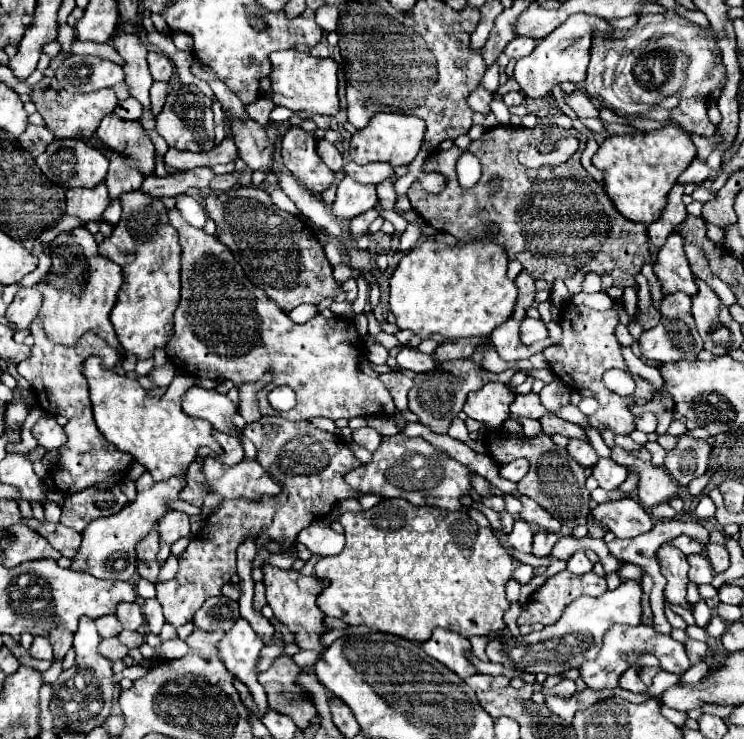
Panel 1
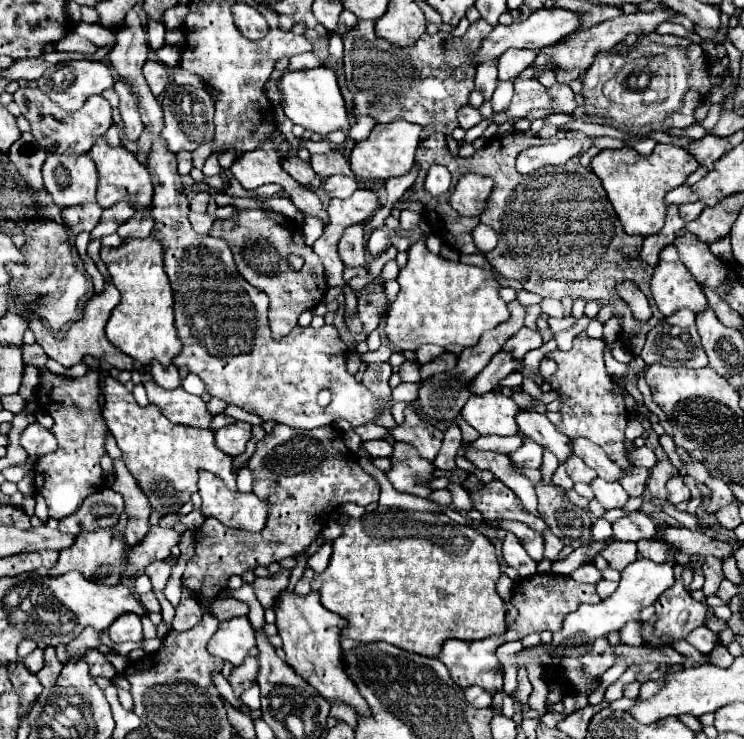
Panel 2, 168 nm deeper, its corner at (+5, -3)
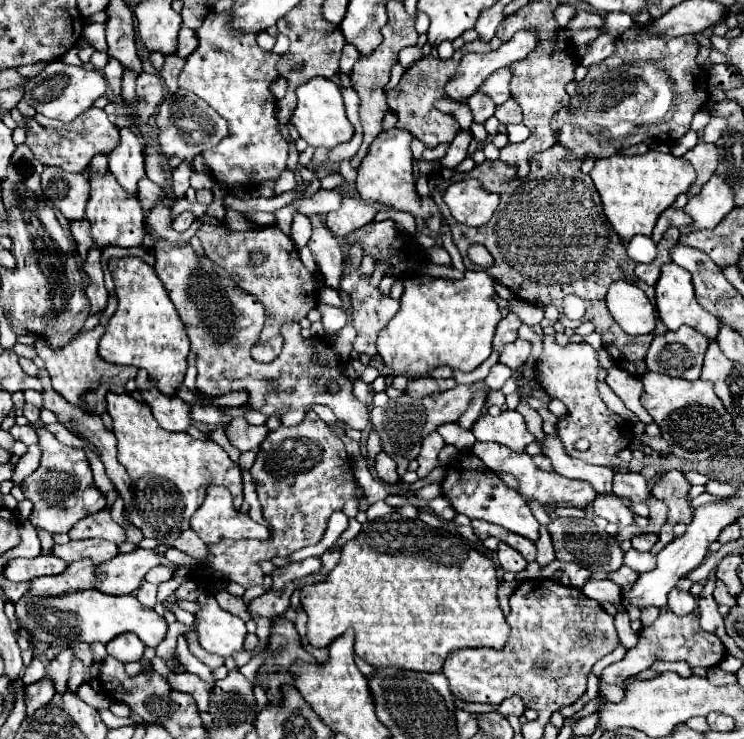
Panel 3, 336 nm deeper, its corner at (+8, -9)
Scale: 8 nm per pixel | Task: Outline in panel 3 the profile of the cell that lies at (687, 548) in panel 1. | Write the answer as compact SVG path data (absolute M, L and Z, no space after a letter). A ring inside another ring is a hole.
M629 549L625 553L625 565L635 569L637 573L647 573L647 571L655 569L655 557L651 553L641 553L641 551Z

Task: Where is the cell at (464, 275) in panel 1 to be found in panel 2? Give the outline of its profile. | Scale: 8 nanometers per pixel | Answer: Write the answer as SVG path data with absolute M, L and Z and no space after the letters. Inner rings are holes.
M416 241L408 249L408 263L404 269L400 269L396 281L400 283L400 293L386 313L386 337L402 351L414 351L424 343L434 343L440 347L446 347L448 343L458 343L462 347L474 347L484 331L494 329L508 319L508 307L498 295L500 285L494 273L482 267L444 259L442 255L434 255L424 247L422 241Z

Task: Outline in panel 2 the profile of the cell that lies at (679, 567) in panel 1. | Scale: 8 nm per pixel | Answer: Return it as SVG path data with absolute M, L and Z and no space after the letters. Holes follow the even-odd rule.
M674 565L674 585L666 589L654 603L658 621L654 625L654 637L648 641L650 647L668 645L674 639L684 639L684 635L688 635L692 629L704 625L708 609L704 603L694 601L684 589L682 569L682 565Z

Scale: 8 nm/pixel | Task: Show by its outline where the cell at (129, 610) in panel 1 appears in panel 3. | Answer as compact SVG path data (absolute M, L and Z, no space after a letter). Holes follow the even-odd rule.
M119 635L111 643L107 643L107 653L119 659L121 663L131 663L131 661L141 661L143 657L143 643L135 639L135 635Z

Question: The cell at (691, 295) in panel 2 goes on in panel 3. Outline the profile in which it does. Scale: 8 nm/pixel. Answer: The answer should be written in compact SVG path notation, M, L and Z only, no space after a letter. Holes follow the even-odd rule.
M667 263L661 269L661 277L655 285L655 299L657 299L657 311L659 311L659 319L665 323L665 327L669 331L677 331L681 325L689 325L693 329L697 329L699 333L707 335L709 339L715 339L719 333L719 321L701 309L701 305L695 301L695 293L693 293L693 283L691 283L691 273L687 273L683 267L675 265L675 263Z

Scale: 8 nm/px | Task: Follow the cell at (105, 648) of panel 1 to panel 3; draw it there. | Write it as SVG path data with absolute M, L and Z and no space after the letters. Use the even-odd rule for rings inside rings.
M73 659L73 663L71 663L71 671L69 671L69 681L67 681L69 691L77 691L77 687L83 683L83 673L85 673L83 663L81 663L79 659Z

